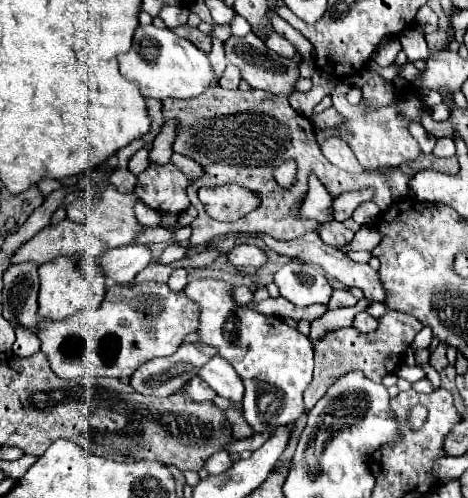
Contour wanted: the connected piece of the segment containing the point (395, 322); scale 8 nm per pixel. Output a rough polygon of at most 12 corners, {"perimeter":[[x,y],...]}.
{"perimeter":[[387,311],[379,329],[329,331],[313,343],[305,409],[343,371],[379,383],[423,327]]}

